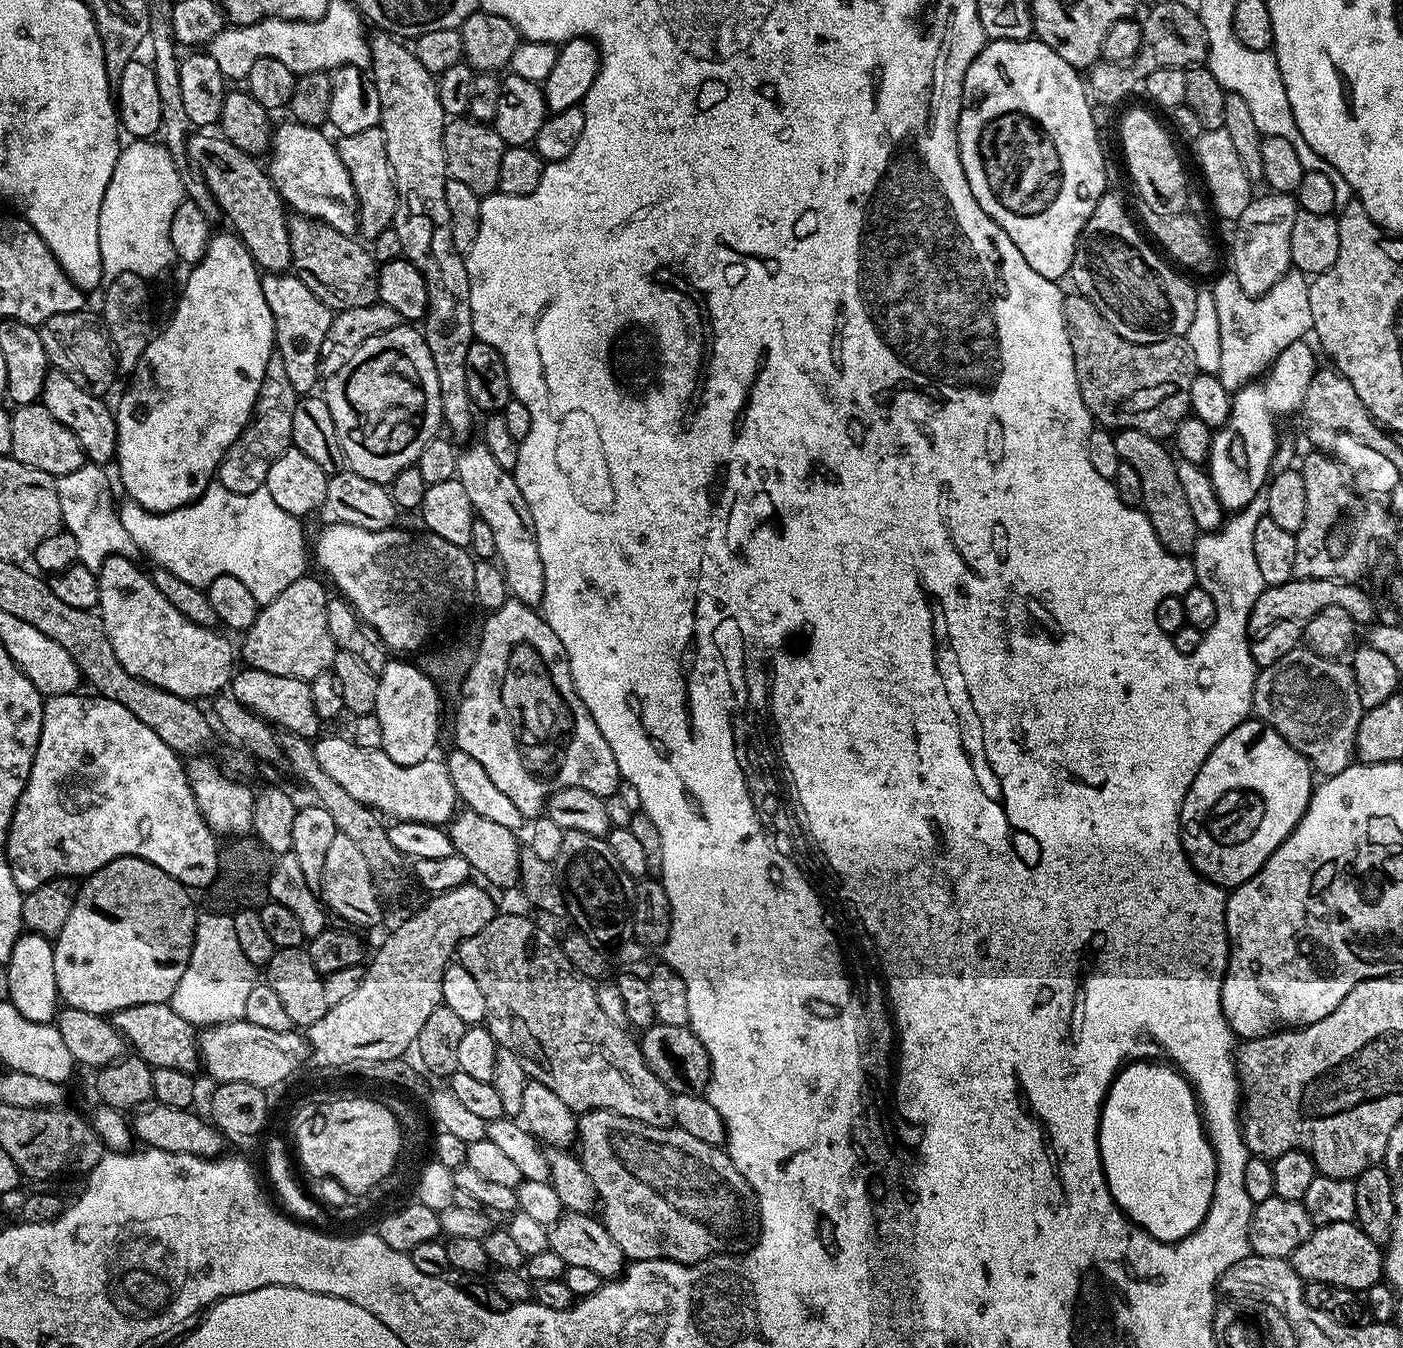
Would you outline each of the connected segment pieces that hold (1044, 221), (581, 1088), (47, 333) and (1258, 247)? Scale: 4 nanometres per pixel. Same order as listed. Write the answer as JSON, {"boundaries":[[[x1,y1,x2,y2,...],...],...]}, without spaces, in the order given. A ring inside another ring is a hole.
{"boundaries":[[[1035,38,988,40,983,50,972,59,970,70,966,70,964,75,964,102,960,110,958,150,962,168,966,174,966,182,970,182,970,190,974,198,978,198,978,206,982,206,982,210,986,210,986,214,990,214,990,218,998,222,1002,230,1006,230,1014,246,1022,250,1022,258,1026,258,1026,262,1030,262,1032,269,1042,274,1042,278,1047,280,1059,281,1060,276,1067,277,1071,273,1072,259,1076,253,1076,243,1080,240,1080,231,1090,218,1090,214,1094,214,1100,199,1106,195,1107,188,1104,187,1108,184,1108,172,1104,169,1104,152,1100,149,1100,136,1096,133,1096,120,1092,117,1091,107,1093,108,1093,105,1090,103,1090,96,1086,91,1086,84,1081,73,1072,68,1070,62,1058,58,1058,54,1050,50,1050,46,1046,46,1041,40]],[[498,914,489,922,485,928,478,930,478,934,474,934,470,938,461,940,458,949,458,963,466,970,470,970,470,974,474,974,474,982,478,982,478,986,482,990,482,995,486,997,485,1027,497,1042,500,1048,508,1048,514,1055,519,1057,523,1062,523,1070,533,1080,540,1081,544,1086,550,1087,550,1090,562,1099,562,1102,569,1106,572,1112,583,1114,592,1112,596,1108,605,1108,614,1114,622,1114,626,1118,634,1118,641,1120,643,1124,650,1126,658,1126,666,1128,672,1124,672,1102,668,1088,654,1074,654,1070,650,1070,646,1066,646,1062,640,1053,640,1045,635,1039,632,1040,627,1036,624,1028,614,1026,614,1022,610,1022,610,1018,606,1018,606,1013,602,1011,602,1006,598,1006,598,998,596,997,596,988,593,981,579,973,573,971,570,962,566,958,561,945,558,943,557,937,554,938,544,928,539,928,532,920,527,920,524,916,504,916]],[[74,312,54,314,54,318,39,325,42,346,46,346,48,363,55,371,66,374,74,386,86,390,92,396,104,398,118,377,116,354,112,351,112,342,108,339,103,323,84,315]],[[1272,192,1267,195,1257,195,1250,202,1250,206,1246,206,1246,210,1242,210,1239,220,1235,221,1236,237,1232,240,1231,271,1235,273,1238,282,1241,283,1242,290,1255,297,1266,294,1292,268,1290,230,1294,230,1294,218,1298,211,1298,205,1291,195,1283,192]]]}

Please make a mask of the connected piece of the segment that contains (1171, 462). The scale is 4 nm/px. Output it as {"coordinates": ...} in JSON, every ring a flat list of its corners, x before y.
{"coordinates":[[1119,429,1115,433,1116,445,1121,461,1134,470,1138,470,1138,482,1142,482,1142,510,1150,518,1154,526,1154,534,1162,542,1168,552,1188,554,1193,551,1198,537,1198,529,1186,502,1186,493,1182,490,1182,482,1178,482,1178,470,1173,453,1163,448,1161,441,1150,434,1142,434,1142,430]]}

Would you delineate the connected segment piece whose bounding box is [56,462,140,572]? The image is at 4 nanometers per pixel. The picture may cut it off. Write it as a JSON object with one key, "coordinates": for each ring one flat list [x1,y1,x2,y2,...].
{"coordinates":[[86,462,74,472,57,477,59,506,62,509,63,527,78,544,79,563,85,568,98,572,110,556,137,559,139,552,134,540,122,526,119,511,114,502,114,492,107,472,101,465]]}

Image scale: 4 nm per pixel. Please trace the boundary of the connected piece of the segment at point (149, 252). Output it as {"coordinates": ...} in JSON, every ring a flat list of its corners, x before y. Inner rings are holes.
{"coordinates":[[136,138,128,143,121,147,120,156,116,159,114,174,110,178,110,186,106,186,98,218,98,242,104,252,104,274,105,277,111,278,132,273,147,280,154,280,160,272,166,271,174,264,170,246,170,218,174,218,174,210,178,210,182,199,181,193,176,191,180,188,178,170,171,161,171,154,159,142]]}

